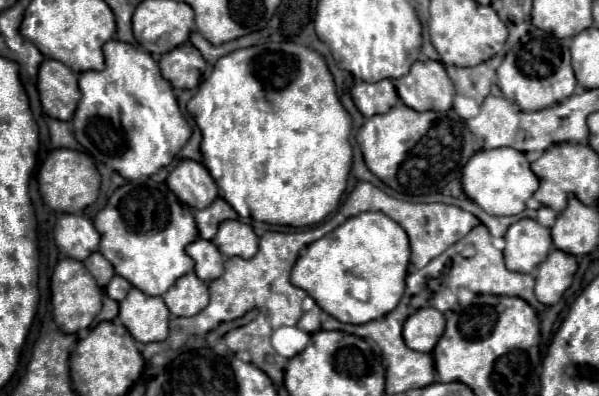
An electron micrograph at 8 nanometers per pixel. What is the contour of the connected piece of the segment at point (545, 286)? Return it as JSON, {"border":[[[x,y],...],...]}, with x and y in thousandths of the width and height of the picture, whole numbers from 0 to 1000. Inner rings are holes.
{"border":[[[923,631],[913,657],[893,687],[893,747],[903,768],[930,768],[940,737],[957,717],[957,697],[963,687],[960,646]]]}

